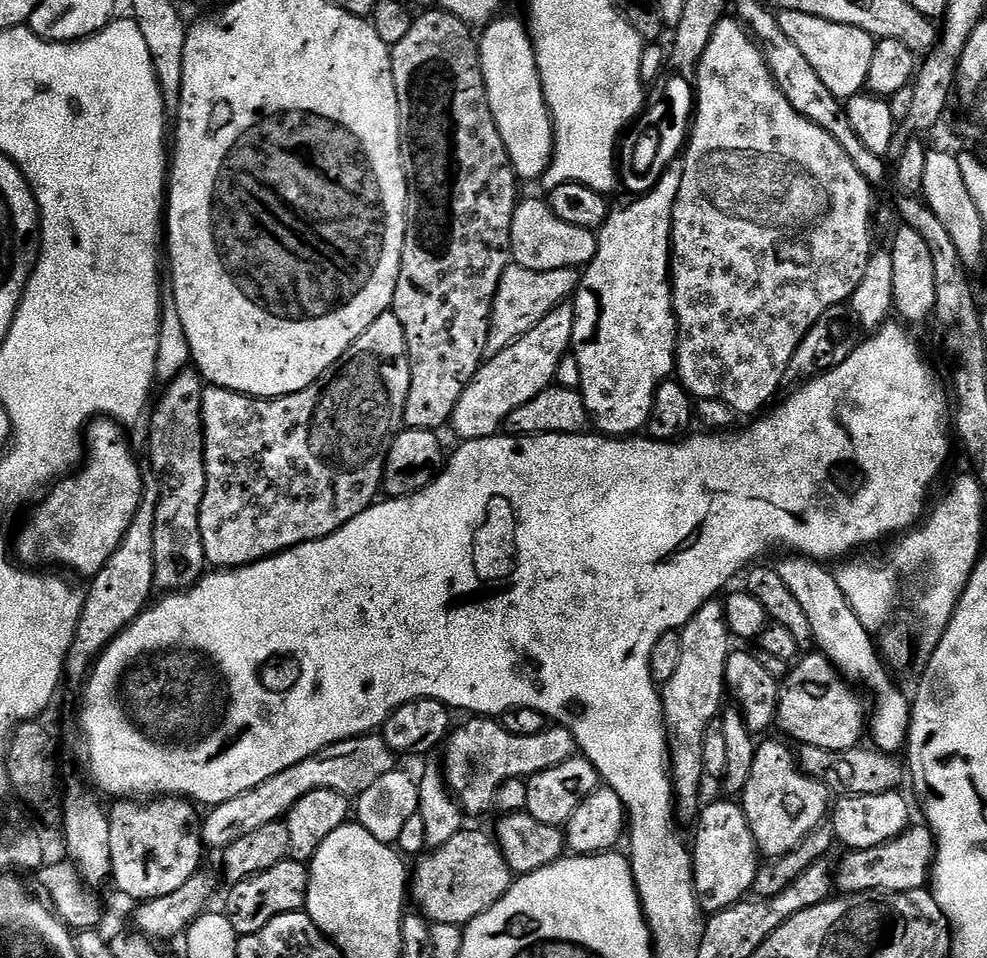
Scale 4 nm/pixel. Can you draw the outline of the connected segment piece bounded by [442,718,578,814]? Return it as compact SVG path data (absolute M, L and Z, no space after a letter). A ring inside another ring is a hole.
M492 718L465 720L468 721L460 729L457 727L443 745L442 771L450 785L451 795L468 814L489 811L496 789L507 780L524 780L542 770L562 766L562 762L572 759L578 752L574 734L559 726L544 726L548 728L529 736L519 736L516 732L507 732L500 722Z

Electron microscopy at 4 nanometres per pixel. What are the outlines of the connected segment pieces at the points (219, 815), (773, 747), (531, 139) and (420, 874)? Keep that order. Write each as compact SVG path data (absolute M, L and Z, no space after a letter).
M376 734L355 736L334 746L326 746L318 754L302 758L302 762L294 762L294 766L274 774L274 778L266 778L266 782L238 794L238 798L230 798L230 802L215 805L209 811L212 813L202 820L203 843L217 850L226 849L238 838L260 829L261 826L275 820L283 821L291 808L314 790L325 788L349 798L356 798L377 782L378 778L390 774L397 767L396 760L394 753Z
M783 739L767 740L754 754L754 767L742 793L742 807L754 834L757 853L775 858L790 854L808 834L825 823L830 812L830 793L826 786L800 771L797 753L793 749L791 752Z
M516 16L493 19L479 33L480 69L486 86L486 98L494 126L502 134L502 146L510 154L517 181L539 181L552 161L556 136L552 132L552 114L544 97L540 71L536 65L536 48L525 21Z
M468 831L454 834L446 846L431 849L415 861L410 896L416 899L415 907L432 924L467 926L478 914L490 910L512 885L514 873L495 839L489 833L487 836L484 832Z

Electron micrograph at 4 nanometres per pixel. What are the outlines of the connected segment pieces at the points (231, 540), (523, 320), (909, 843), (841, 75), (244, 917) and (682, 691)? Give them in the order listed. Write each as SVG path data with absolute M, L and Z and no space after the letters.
M383 312L357 340L330 366L330 370L322 373L306 390L298 390L294 394L286 394L275 398L259 396L244 396L240 392L231 392L225 388L205 387L202 394L202 426L204 427L204 462L206 464L206 494L200 507L200 530L202 532L202 550L204 559L213 569L227 570L230 568L245 568L268 556L277 556L299 544L314 542L318 538L326 538L334 534L350 518L358 518L366 509L377 503L382 492L384 467L390 446L396 435L402 430L404 423L404 407L410 394L410 362L406 334L402 330L402 322L391 312Z
M509 263L508 268L502 274L498 282L498 290L494 294L492 313L488 319L488 337L486 338L485 353L489 357L502 354L518 338L522 338L546 314L550 314L555 308L560 307L569 298L575 297L577 288L580 287L581 273L574 268L563 268L562 270L526 270L526 266L518 266Z
M910 826L897 838L870 850L848 850L840 865L834 868L834 888L837 893L853 896L859 892L909 892L925 887L936 859L936 835L927 826Z
M780 12L778 19L782 34L786 34L786 38L790 38L798 50L802 50L806 62L814 66L818 78L826 82L826 90L830 90L837 100L847 102L865 91L866 74L870 74L870 62L874 59L876 49L875 36L866 34L866 30L858 30L858 26L826 22L826 18L818 18L814 14Z
M289 858L278 862L278 866L270 866L270 870L262 870L262 874L254 874L254 878L246 878L231 885L227 889L226 915L237 937L249 936L262 930L266 922L282 914L301 911L308 903L308 870L307 863Z
M719 599L703 604L690 618L690 622L679 629L682 638L682 658L674 678L663 685L664 730L668 733L668 754L674 800L678 812L689 822L695 821L701 807L700 787L706 783L702 766L702 742L706 730L721 715L726 700L724 679L726 678L726 658L730 651L730 633L726 622L726 610Z

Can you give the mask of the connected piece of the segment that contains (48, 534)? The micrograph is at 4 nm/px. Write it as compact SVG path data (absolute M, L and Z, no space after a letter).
M97 418L89 423L86 429L86 463L75 474L57 480L47 489L46 495L35 505L37 508L32 520L25 522L17 540L15 537L14 556L21 565L36 566L41 560L44 564L73 568L85 578L95 576L102 566L106 566L106 558L118 550L118 542L122 542L126 530L130 530L130 522L134 522L134 514L138 512L144 493L144 476L136 465L136 456L123 431L125 429L117 421L107 418Z

